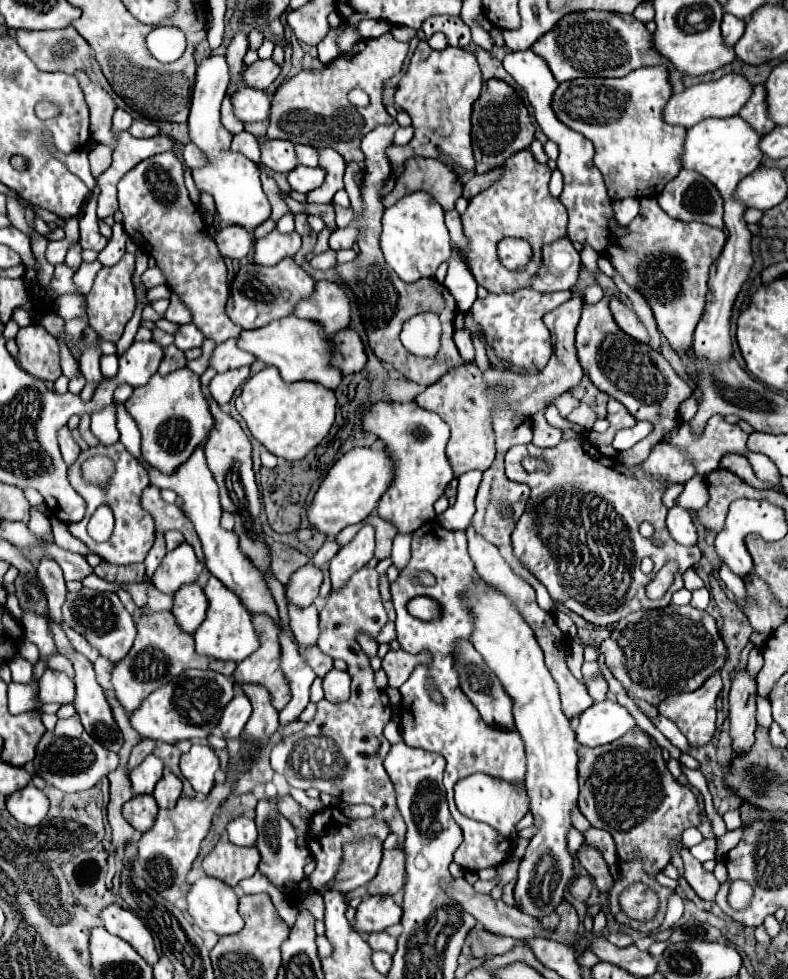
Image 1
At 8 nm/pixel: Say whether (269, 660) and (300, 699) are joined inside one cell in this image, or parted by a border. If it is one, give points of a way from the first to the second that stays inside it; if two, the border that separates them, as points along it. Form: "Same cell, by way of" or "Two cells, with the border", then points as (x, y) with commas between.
Two cells, with the border (280, 712), (287, 706), (287, 703), (289, 703), (291, 698), (289, 680), (286, 680), (285, 674), (282, 672), (280, 666), (280, 636), (282, 630)

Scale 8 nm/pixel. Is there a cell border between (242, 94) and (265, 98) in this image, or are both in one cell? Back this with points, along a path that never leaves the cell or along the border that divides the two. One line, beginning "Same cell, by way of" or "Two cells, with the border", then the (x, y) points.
Same cell, by way of (254, 97)

